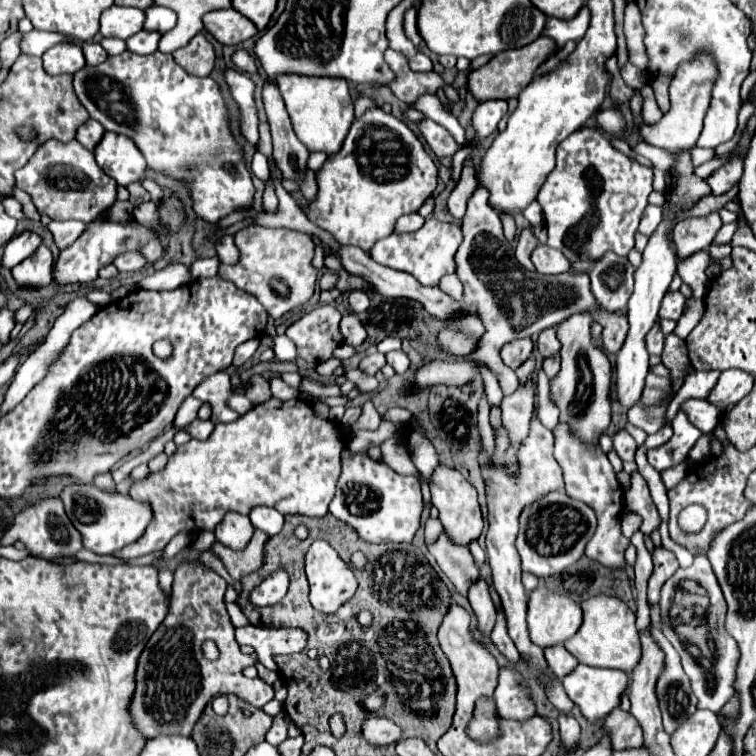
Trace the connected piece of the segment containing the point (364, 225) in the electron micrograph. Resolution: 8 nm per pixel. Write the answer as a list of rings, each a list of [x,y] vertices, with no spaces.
[[[372,106],[352,122],[342,150],[334,156],[328,156],[316,180],[318,198],[316,202],[310,202],[306,210],[308,218],[316,222],[322,230],[330,232],[340,244],[360,246],[368,252],[378,238],[384,238],[386,234],[394,232],[396,220],[402,214],[416,212],[424,204],[424,200],[432,196],[438,184],[438,168],[432,162],[430,154],[424,150],[418,136],[410,130],[410,126],[404,120],[384,112],[382,108]]]

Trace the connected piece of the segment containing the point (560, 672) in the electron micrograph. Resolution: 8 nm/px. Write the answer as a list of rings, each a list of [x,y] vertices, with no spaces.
[[[548,646],[544,648],[544,656],[546,656],[546,662],[550,666],[550,670],[558,676],[558,678],[564,678],[566,674],[570,674],[570,670],[576,668],[578,660],[562,646]]]

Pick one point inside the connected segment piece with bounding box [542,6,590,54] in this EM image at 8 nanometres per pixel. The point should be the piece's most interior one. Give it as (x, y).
(560, 31)

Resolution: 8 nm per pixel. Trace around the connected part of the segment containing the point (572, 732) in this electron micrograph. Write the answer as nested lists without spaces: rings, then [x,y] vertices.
[[[562,714],[558,718],[560,722],[560,740],[562,740],[562,750],[574,750],[574,746],[580,746],[580,726],[574,720],[574,716]]]

